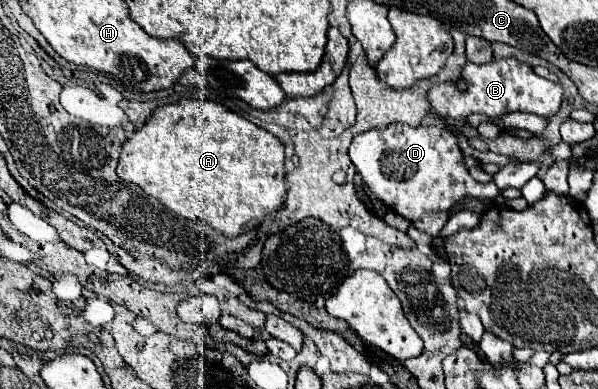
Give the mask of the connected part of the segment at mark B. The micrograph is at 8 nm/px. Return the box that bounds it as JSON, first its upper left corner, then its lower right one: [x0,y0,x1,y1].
[427,58,561,120]

